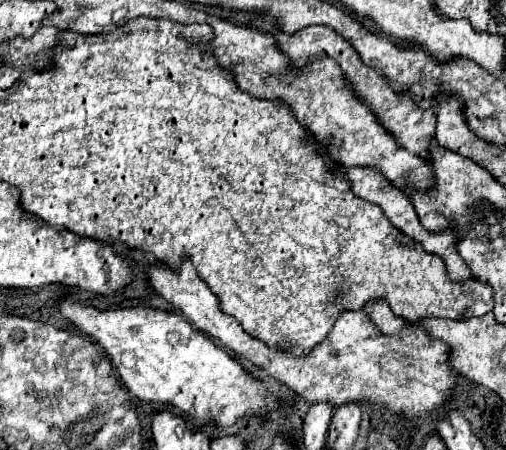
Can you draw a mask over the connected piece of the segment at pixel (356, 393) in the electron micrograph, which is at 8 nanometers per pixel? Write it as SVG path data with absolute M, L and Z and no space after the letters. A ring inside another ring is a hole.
M183 259L177 269L165 263L153 263L147 267L147 277L151 287L179 309L195 329L219 339L233 353L263 367L309 403L329 401L335 407L351 401L373 401L385 405L391 413L415 417L441 409L455 385L457 373L447 365L449 347L441 341L433 341L421 329L405 329L399 335L381 337L365 313L341 311L329 337L317 345L317 353L295 357L293 351L269 347L265 341L249 335L237 319L223 313L219 297L199 279L189 259Z

